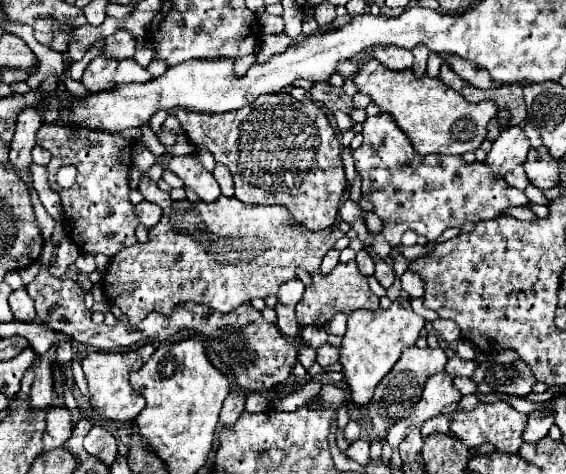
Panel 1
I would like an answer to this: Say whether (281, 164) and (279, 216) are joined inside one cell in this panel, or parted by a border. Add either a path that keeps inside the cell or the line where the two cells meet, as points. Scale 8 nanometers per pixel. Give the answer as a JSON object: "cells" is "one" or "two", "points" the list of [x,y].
{"cells":"two","points":[[234,196],[239,201],[252,204],[287,206],[287,209],[294,217],[294,222],[298,222],[299,225],[311,231],[333,228]]}

